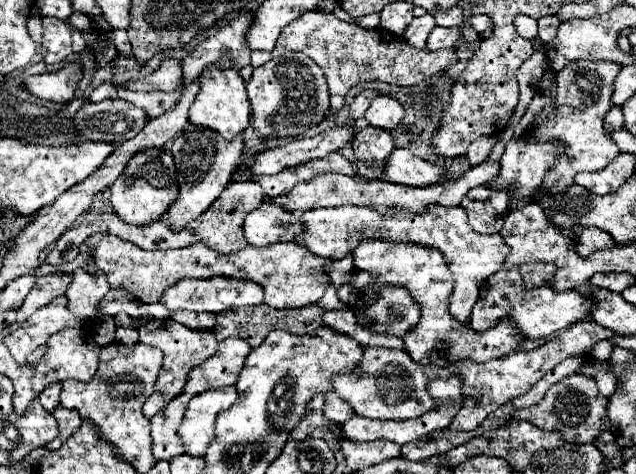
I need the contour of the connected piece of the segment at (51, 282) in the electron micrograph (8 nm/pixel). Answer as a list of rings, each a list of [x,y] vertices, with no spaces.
[[[47,274],[37,278],[29,296],[43,296],[43,306],[45,306],[51,300],[63,296],[69,284],[71,284],[71,274]]]

